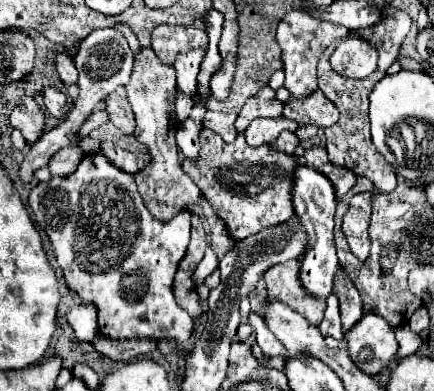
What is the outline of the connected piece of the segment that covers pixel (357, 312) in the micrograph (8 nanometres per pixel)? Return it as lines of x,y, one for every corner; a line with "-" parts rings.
339,270
335,274
335,284
333,284
337,296
339,296
339,308
341,308
341,322
343,322
343,332
349,332
365,314
363,302
359,298
357,288
351,284
349,276

